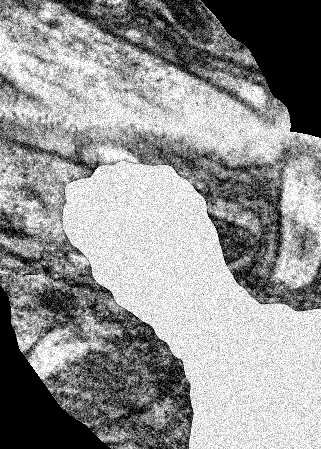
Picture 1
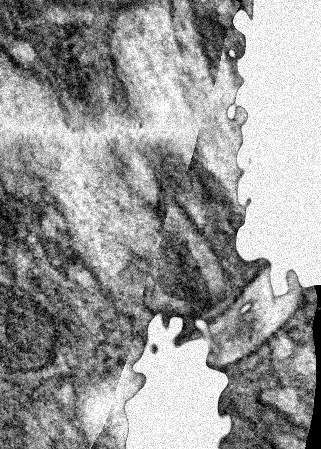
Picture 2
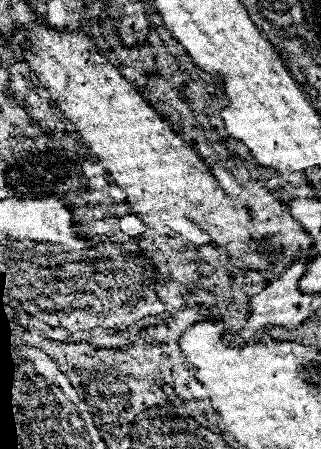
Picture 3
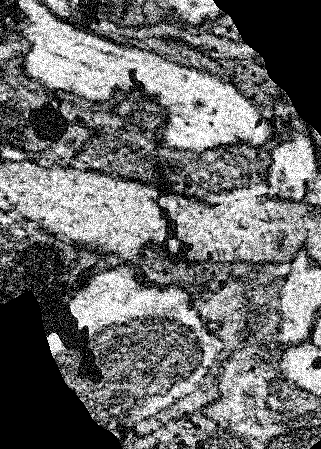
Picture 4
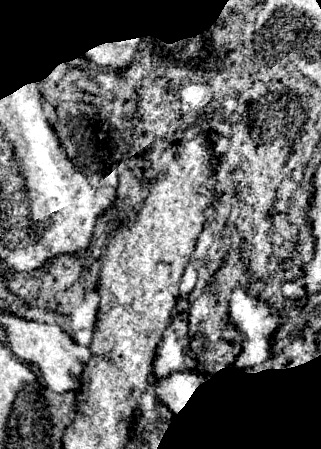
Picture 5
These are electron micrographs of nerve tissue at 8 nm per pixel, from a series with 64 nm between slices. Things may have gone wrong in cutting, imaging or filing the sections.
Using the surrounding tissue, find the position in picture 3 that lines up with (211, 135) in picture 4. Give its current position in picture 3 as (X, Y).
(279, 148)

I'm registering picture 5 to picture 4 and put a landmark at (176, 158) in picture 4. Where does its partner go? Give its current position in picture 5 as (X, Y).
(219, 282)

